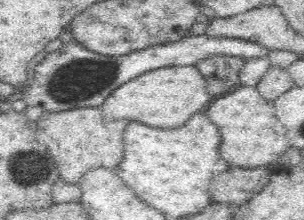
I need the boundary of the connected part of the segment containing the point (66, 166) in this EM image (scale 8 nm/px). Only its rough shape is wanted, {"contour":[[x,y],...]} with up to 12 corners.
{"contour":[[100,107],[44,112],[36,141],[59,179],[124,159],[127,121]]}

